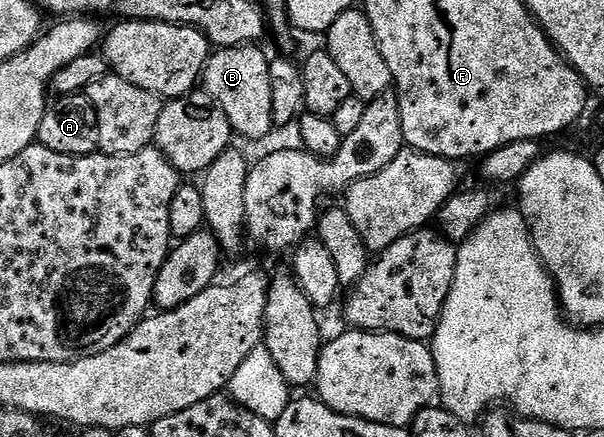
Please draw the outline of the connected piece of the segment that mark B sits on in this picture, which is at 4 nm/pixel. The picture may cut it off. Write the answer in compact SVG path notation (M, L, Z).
M258 45L249 47L223 47L215 50L206 62L200 80L208 97L228 117L230 130L246 139L266 139L275 130L272 113L272 81L270 59Z

